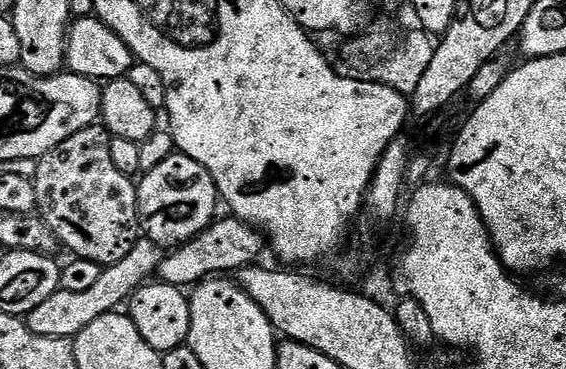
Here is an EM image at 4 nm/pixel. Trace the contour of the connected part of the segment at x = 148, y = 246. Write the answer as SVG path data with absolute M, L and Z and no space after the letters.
M142 237L122 261L111 263L104 268L102 277L98 277L98 282L94 284L94 289L85 289L82 293L70 293L61 289L50 293L50 297L46 297L46 301L42 301L42 305L38 305L38 309L34 309L26 317L28 327L38 333L38 337L75 340L76 335L82 333L86 325L98 321L98 317L119 312L135 295L136 290L159 272L165 256L166 251L161 244Z

